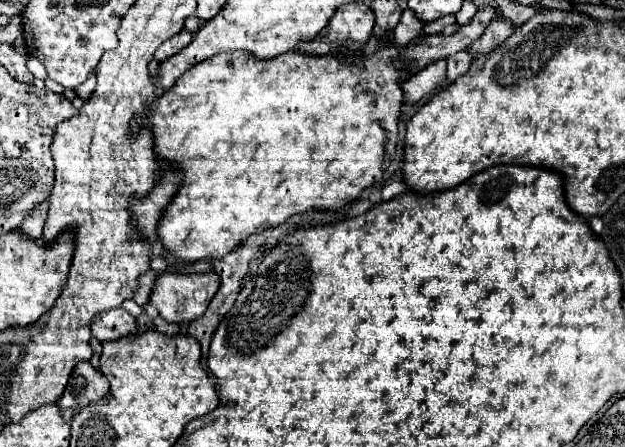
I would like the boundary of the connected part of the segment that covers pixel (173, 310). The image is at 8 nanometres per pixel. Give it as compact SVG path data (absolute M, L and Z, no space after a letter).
M164 273L156 279L150 303L158 309L160 317L164 317L170 323L190 323L198 317L204 315L208 303L212 301L214 293L220 287L220 277L216 273L192 273L192 275L182 275L182 273Z

